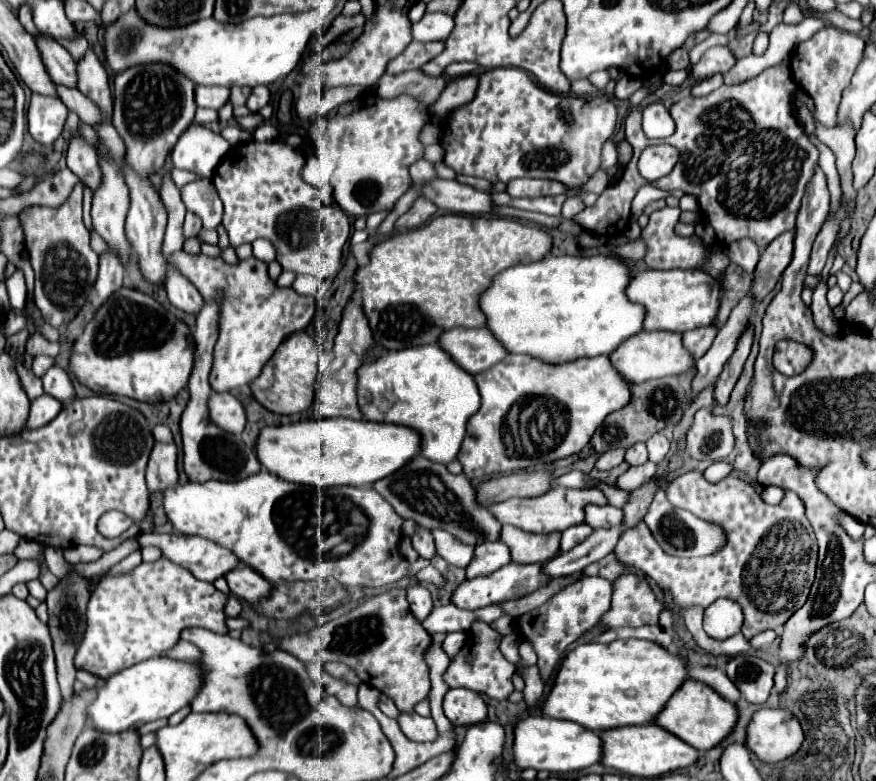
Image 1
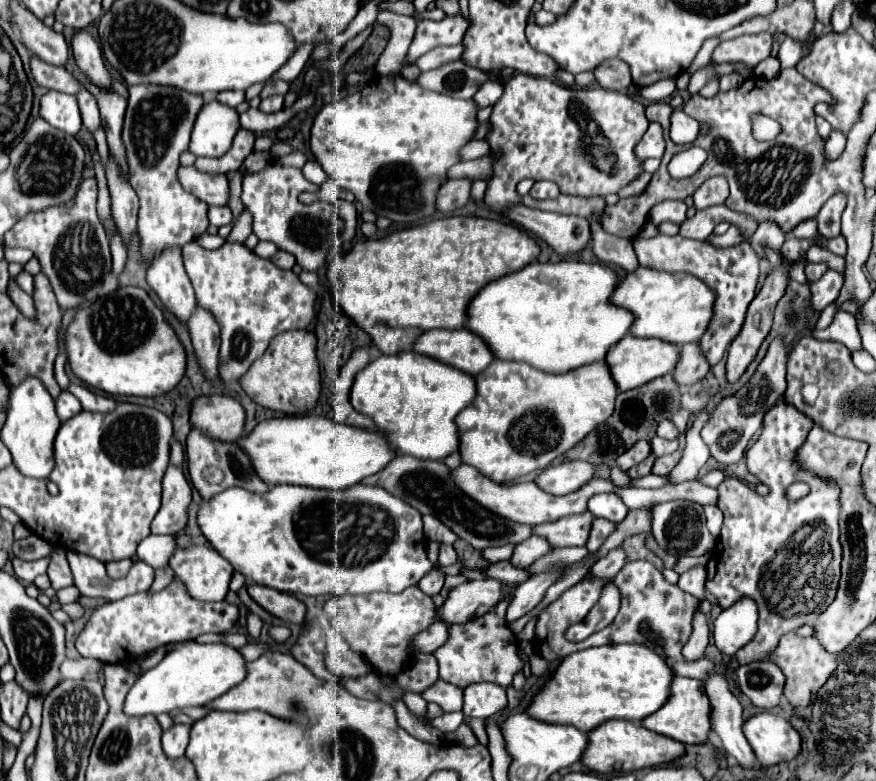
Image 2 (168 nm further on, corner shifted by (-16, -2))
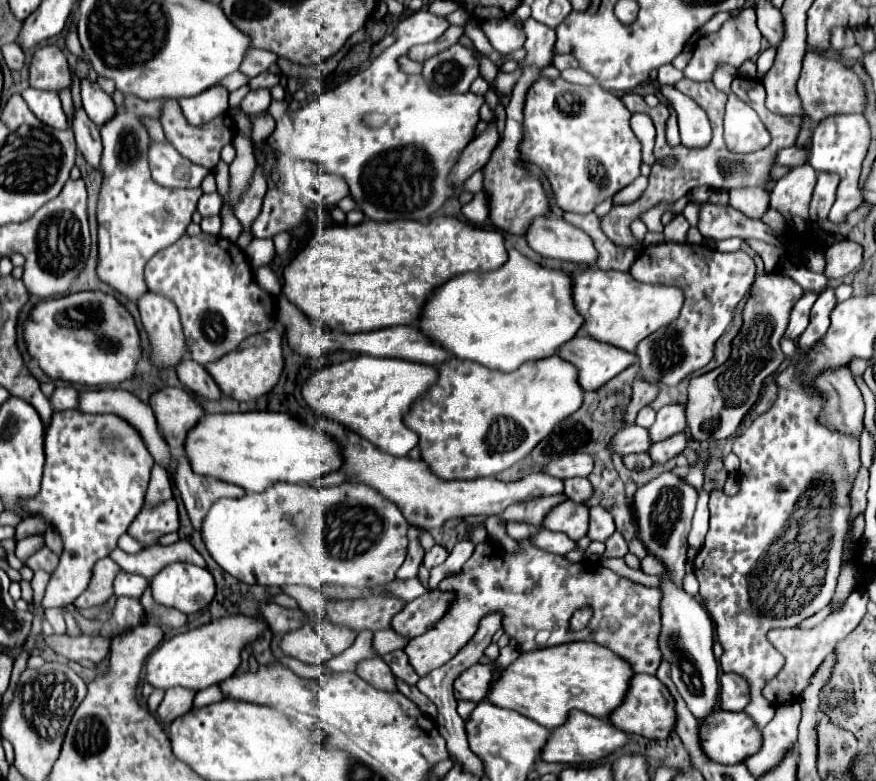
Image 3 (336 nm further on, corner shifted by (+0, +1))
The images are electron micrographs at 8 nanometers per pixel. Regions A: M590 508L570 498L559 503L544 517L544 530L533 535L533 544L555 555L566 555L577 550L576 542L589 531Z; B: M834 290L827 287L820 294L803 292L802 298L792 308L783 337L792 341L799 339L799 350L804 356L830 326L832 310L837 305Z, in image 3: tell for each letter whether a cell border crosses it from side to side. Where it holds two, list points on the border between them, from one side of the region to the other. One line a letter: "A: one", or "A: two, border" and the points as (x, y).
A: two, border (544, 528), (561, 531), (576, 541)
B: two, border (817, 294), (810, 309), (807, 327), (799, 338)

